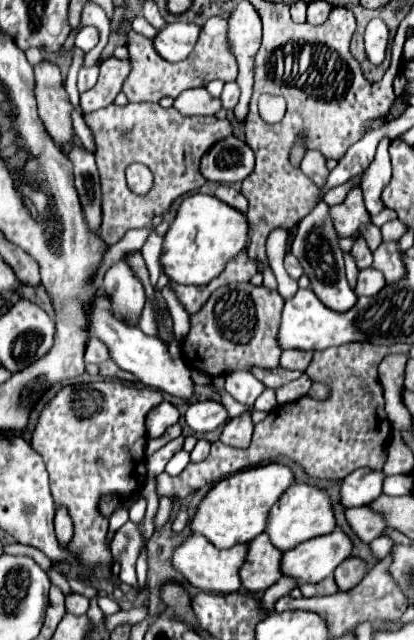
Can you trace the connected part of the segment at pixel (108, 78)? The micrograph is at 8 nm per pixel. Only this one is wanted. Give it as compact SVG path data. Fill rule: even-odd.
M115 56L107 58L101 64L101 74L99 74L97 84L91 90L81 94L83 112L89 114L89 112L95 112L99 108L113 104L115 96L123 90L123 82L129 76L129 68L131 68L129 58L125 58L125 60L119 60Z

